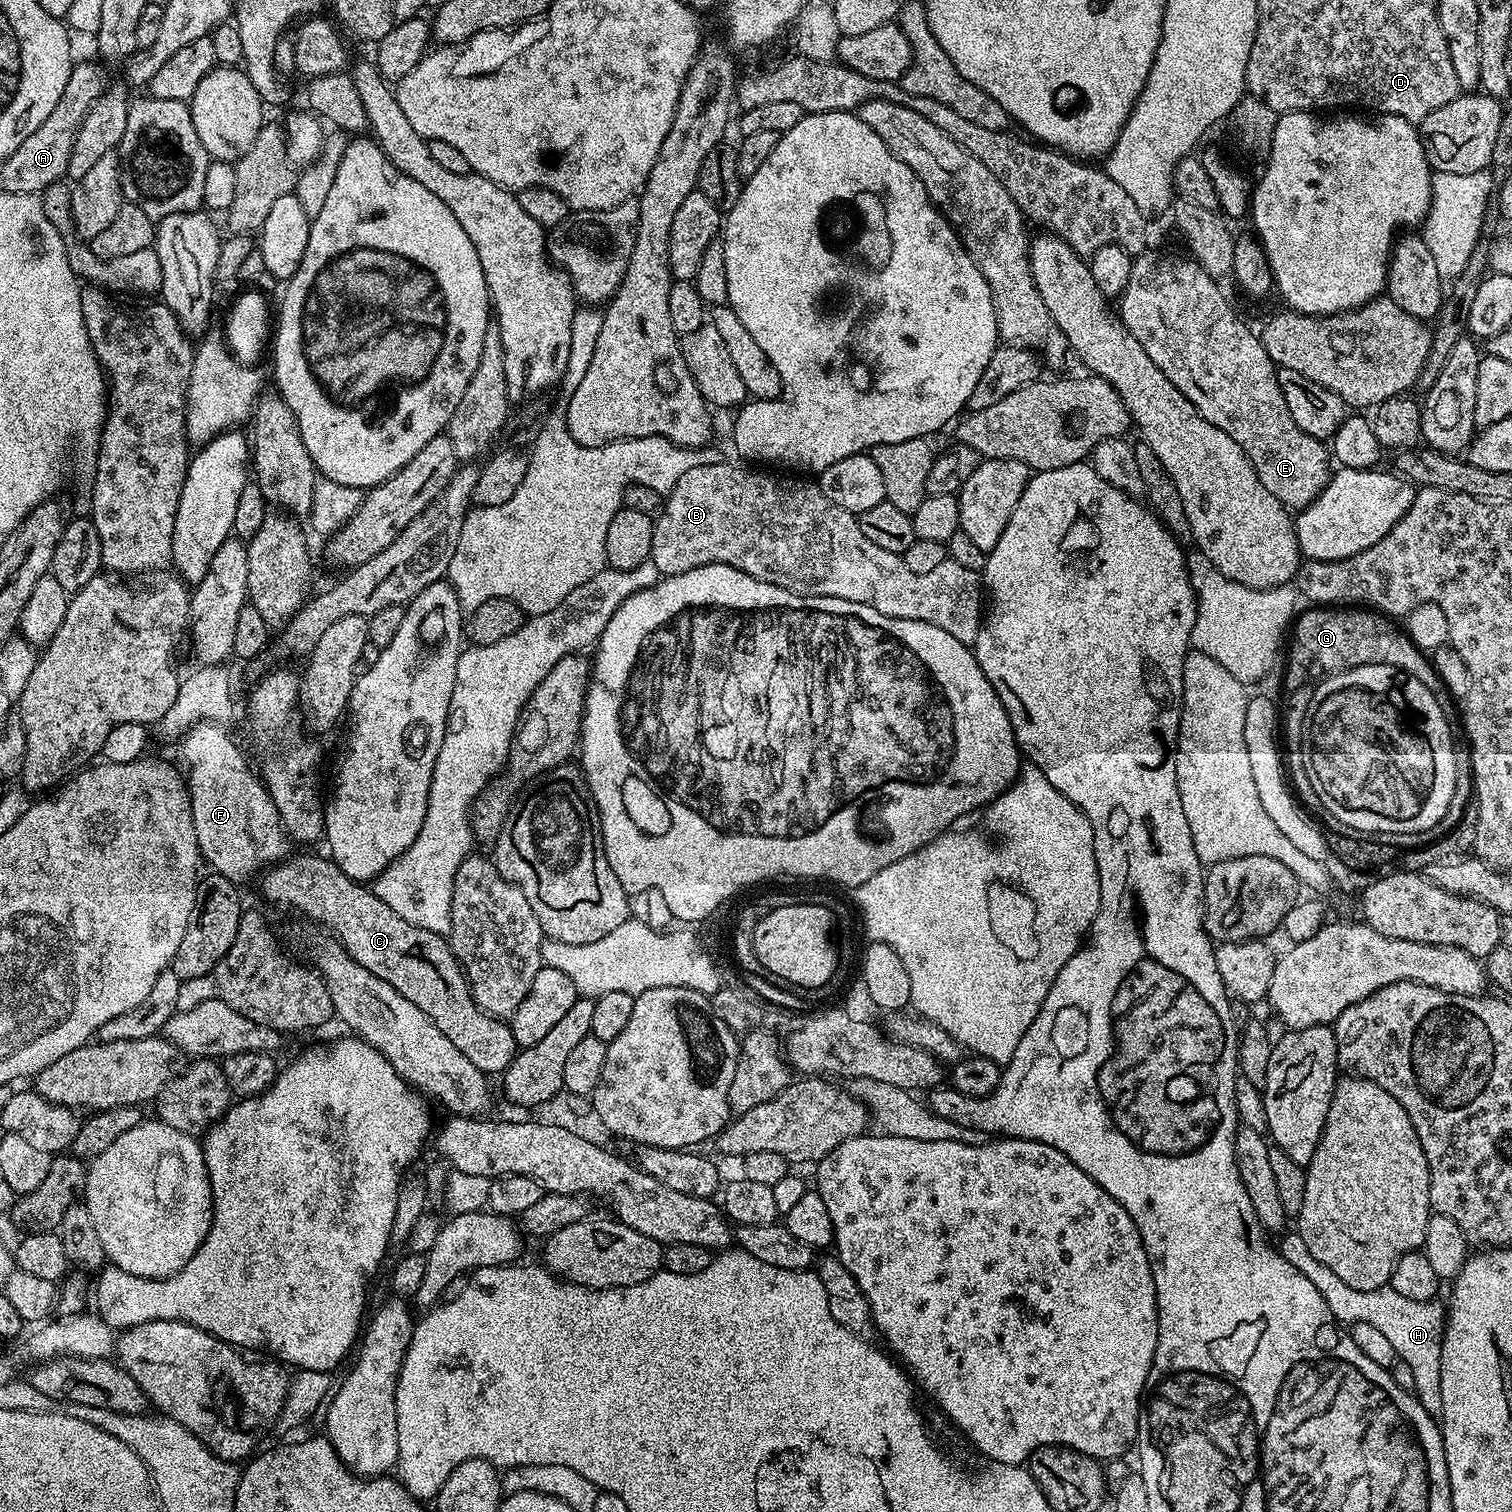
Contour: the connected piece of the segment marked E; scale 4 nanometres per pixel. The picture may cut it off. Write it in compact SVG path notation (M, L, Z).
M1145 250L1133 259L1130 282L1126 282L1126 290L1118 297L1120 321L1134 338L1138 338L1138 342L1142 342L1142 350L1154 358L1162 374L1174 382L1176 389L1199 410L1200 416L1218 426L1218 430L1226 430L1226 434L1242 446L1262 486L1266 486L1266 490L1270 490L1270 494L1274 494L1285 508L1305 508L1328 484L1329 449L1325 441L1298 430L1294 418L1290 418L1290 410L1286 410L1286 398L1282 398L1278 386L1277 365L1273 364L1270 354L1266 354L1259 335L1240 321L1239 314L1232 309L1231 302L1217 284L1217 279L1206 274L1191 257L1163 256L1160 252Z

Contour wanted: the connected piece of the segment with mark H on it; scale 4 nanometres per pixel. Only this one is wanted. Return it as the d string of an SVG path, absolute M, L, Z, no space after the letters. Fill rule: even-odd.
M1288 1230L1279 1237L1278 1250L1290 1266L1302 1270L1318 1294L1326 1298L1326 1306L1330 1314L1334 1314L1337 1322L1344 1326L1351 1326L1358 1322L1368 1322L1394 1346L1396 1358L1406 1362L1414 1373L1414 1395L1420 1399L1424 1409L1438 1418L1442 1414L1442 1342L1444 1341L1444 1325L1446 1323L1446 1308L1439 1299L1427 1300L1426 1302L1413 1302L1398 1294L1390 1286L1378 1290L1354 1290L1354 1286L1346 1286L1330 1266L1322 1266L1314 1254L1302 1242L1299 1231ZM1281 1239L1281 1240L1280 1240Z

